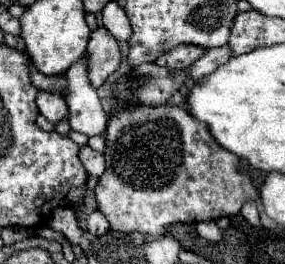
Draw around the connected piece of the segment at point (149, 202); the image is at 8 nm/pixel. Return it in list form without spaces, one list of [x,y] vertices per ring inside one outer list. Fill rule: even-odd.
[[[134,107],[134,109],[118,109],[112,113],[106,131],[106,171],[96,185],[96,201],[98,209],[104,213],[110,231],[118,233],[142,233],[150,237],[162,237],[168,227],[176,223],[198,223],[198,221],[214,221],[220,217],[234,217],[242,211],[242,207],[258,197],[250,177],[240,171],[240,159],[222,149],[206,125],[196,121],[182,107]]]

